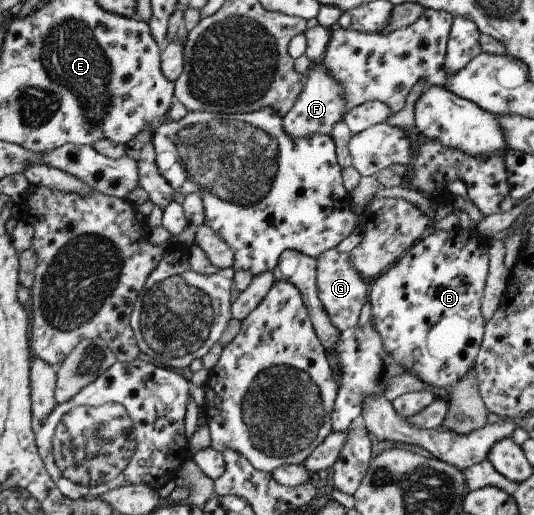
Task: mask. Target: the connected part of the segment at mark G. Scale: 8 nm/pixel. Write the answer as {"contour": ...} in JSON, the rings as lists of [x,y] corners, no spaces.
{"contour":[[[330,248],[324,250],[322,254],[318,254],[315,261],[318,300],[328,315],[332,326],[341,334],[346,333],[356,326],[358,313],[368,300],[368,294],[366,294],[368,282],[364,278],[360,278],[360,274],[354,270],[354,266],[350,264],[348,252],[340,253],[337,252],[336,248]]]}

